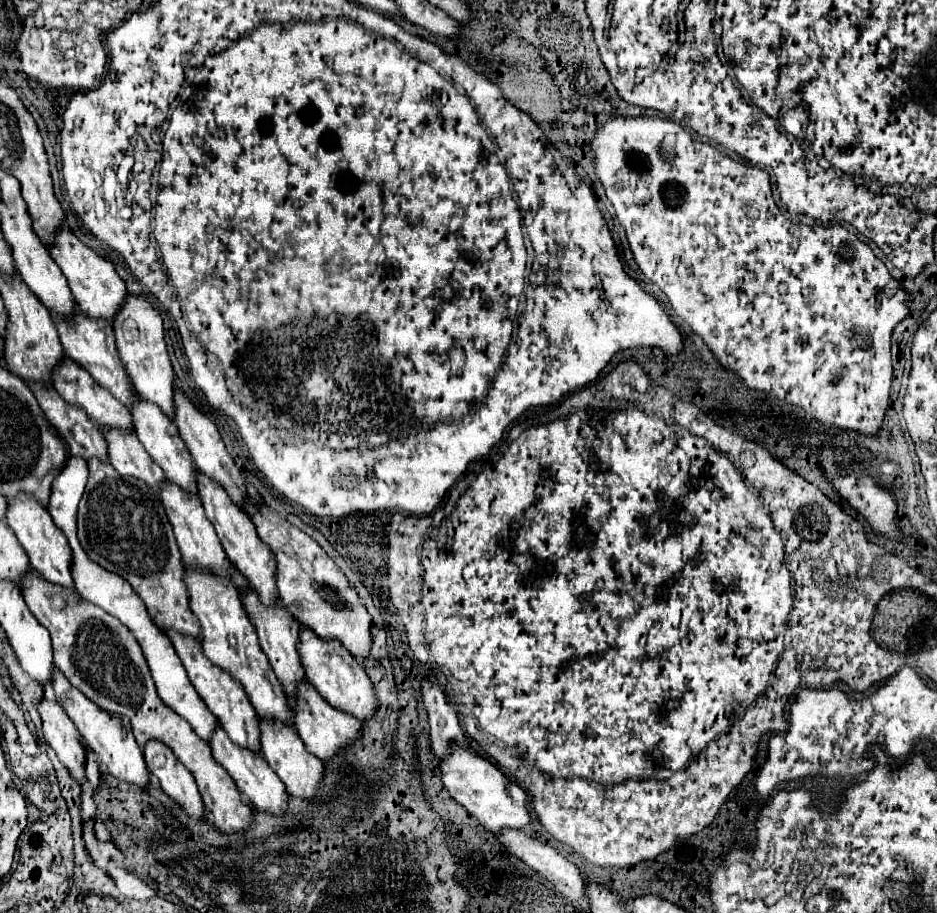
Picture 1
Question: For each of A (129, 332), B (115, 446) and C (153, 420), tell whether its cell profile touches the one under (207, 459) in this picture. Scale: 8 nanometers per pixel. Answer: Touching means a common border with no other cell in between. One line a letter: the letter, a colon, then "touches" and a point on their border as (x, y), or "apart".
A: touches (173, 402)
B: apart
C: touches (184, 444)

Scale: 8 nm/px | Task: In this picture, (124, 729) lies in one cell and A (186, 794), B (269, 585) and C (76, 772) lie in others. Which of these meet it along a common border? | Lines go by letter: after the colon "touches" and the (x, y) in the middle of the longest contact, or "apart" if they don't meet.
A: touches (145, 763)
B: apart
C: touches (72, 721)

